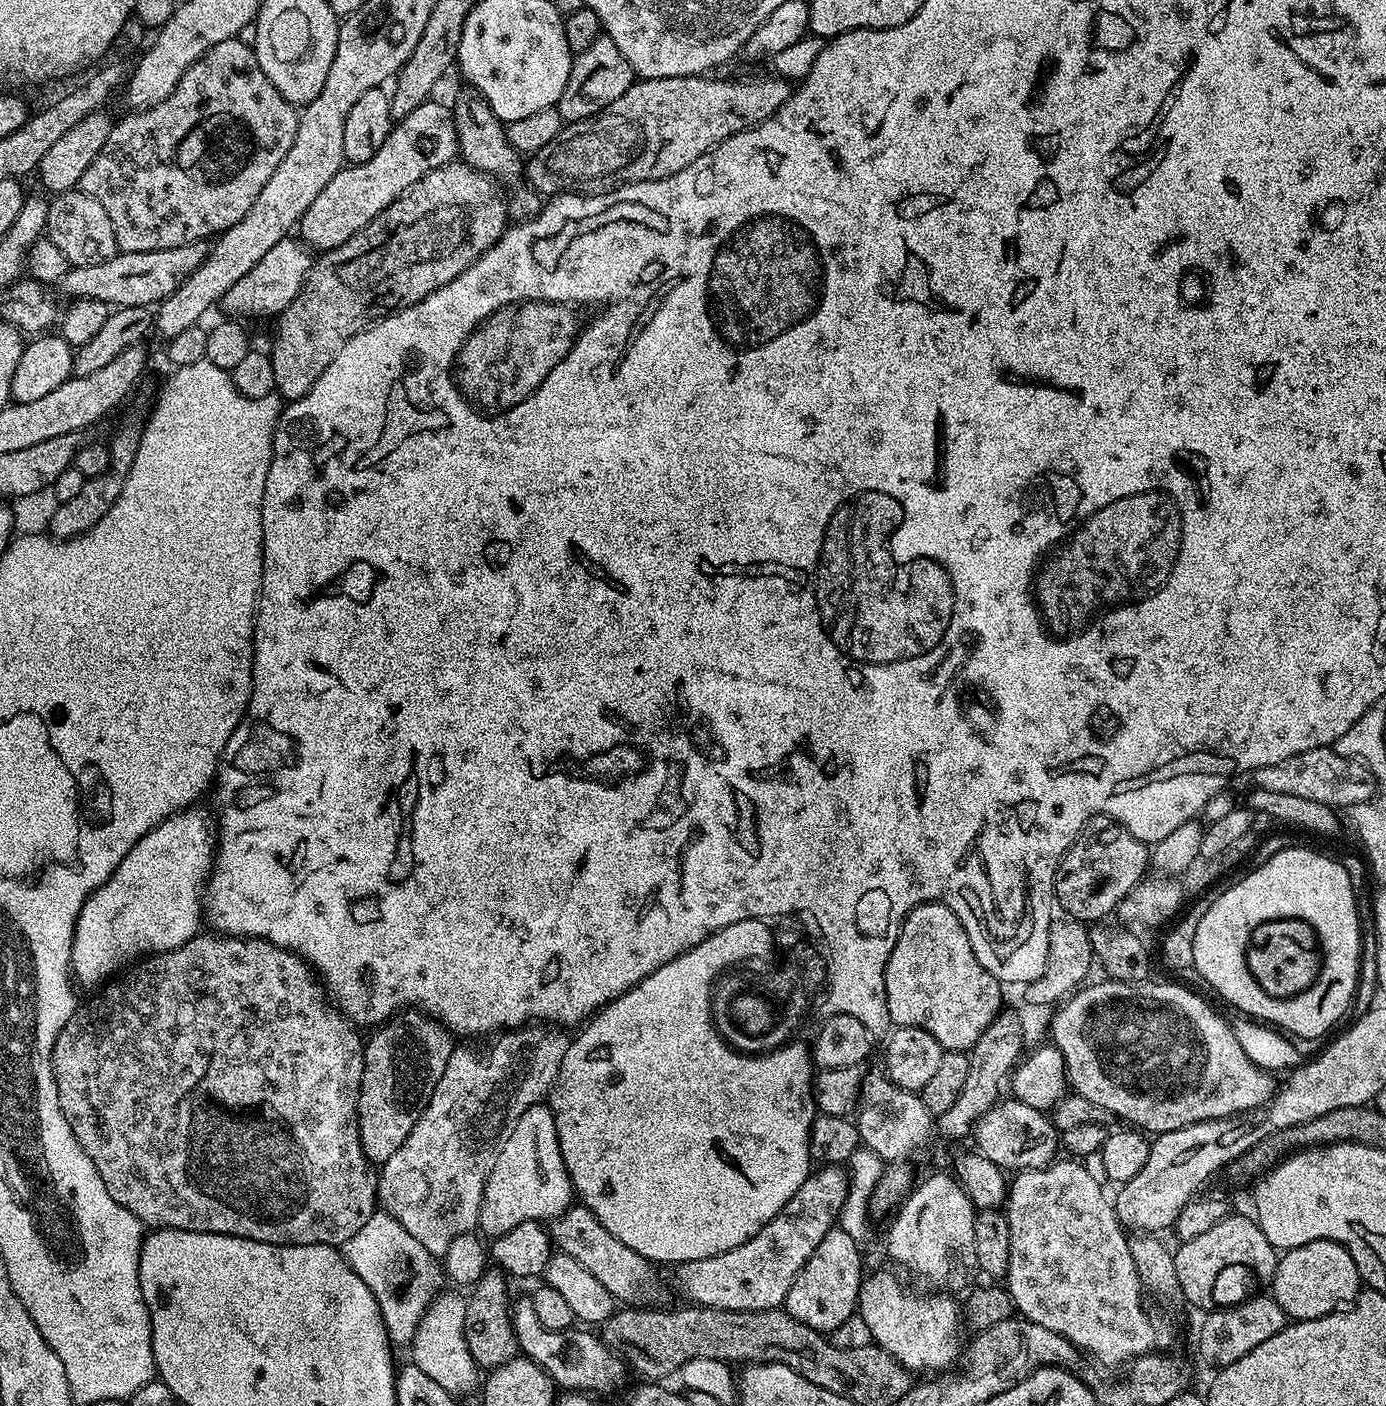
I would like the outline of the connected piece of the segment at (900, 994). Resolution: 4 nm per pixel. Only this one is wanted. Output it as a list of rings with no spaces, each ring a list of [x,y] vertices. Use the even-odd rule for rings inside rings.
[[[935,902],[920,904],[904,919],[904,925],[900,927],[900,933],[898,934],[898,942],[886,962],[886,974],[884,977],[886,978],[886,1006],[888,1007],[888,1013],[893,1025],[920,1027],[922,1030],[926,1030],[928,1034],[932,1034],[941,1044],[942,1048],[949,1052],[968,1052],[971,1050],[974,1042],[978,1042],[978,1038],[982,1038],[982,1034],[991,1026],[994,1018],[1002,1010],[1003,1004],[1000,1003],[1004,1000],[1005,989],[1002,987],[1000,981],[994,978],[994,974],[990,970],[986,970],[982,962],[978,962],[978,958],[970,946],[970,938],[962,926],[962,922],[956,917],[954,910],[950,910],[945,904]]]

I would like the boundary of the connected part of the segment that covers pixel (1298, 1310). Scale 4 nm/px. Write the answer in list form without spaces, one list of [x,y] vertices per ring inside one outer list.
[[[1315,1240],[1287,1249],[1279,1257],[1270,1283],[1272,1299],[1282,1306],[1285,1317],[1293,1321],[1322,1318],[1341,1306],[1351,1305],[1361,1291],[1362,1281],[1358,1266],[1354,1266],[1354,1258],[1333,1240]]]

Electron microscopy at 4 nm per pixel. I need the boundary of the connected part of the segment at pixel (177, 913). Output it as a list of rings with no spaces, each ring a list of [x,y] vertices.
[[[189,806],[168,817],[159,826],[150,829],[129,850],[126,858],[122,858],[112,877],[89,896],[76,919],[72,943],[70,972],[77,985],[103,985],[137,958],[174,950],[201,931],[202,897],[214,863],[214,824],[210,816],[209,820],[200,806]]]

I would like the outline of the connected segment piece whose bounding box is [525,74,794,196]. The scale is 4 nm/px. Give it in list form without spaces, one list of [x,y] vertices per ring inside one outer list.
[[[701,74],[633,82],[626,94],[610,102],[591,121],[575,121],[563,125],[553,141],[531,153],[525,165],[528,179],[545,196],[553,196],[565,192],[596,195],[631,181],[673,176],[726,138],[769,120],[794,91],[789,81],[772,74],[765,80],[732,81],[711,80],[712,78],[711,75]]]

